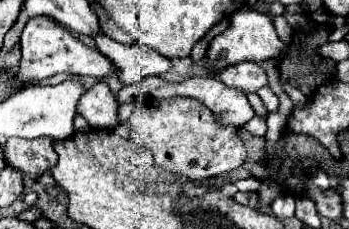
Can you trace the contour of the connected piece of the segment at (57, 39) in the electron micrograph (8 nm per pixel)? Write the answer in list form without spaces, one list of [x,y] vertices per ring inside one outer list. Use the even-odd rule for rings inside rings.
[[[33,17],[25,25],[21,33],[21,63],[17,77],[27,85],[29,81],[39,81],[45,77],[53,77],[57,73],[73,73],[79,77],[93,77],[97,81],[107,81],[109,77],[117,77],[119,71],[101,51],[87,47],[77,37],[69,35],[49,17]]]

